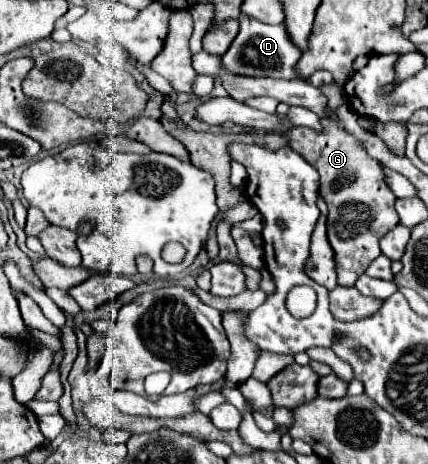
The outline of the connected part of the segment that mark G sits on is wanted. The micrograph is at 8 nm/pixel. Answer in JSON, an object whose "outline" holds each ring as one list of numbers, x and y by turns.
{"outline":[[321,119,325,125,323,133,309,127,287,129,289,145,305,161,309,161,321,175,321,195,329,207,327,215,327,237,335,247,337,261,337,283,355,285,359,275,381,255,379,239,399,225,395,211,395,195,383,181,381,165,363,153,363,147,331,119]]}

